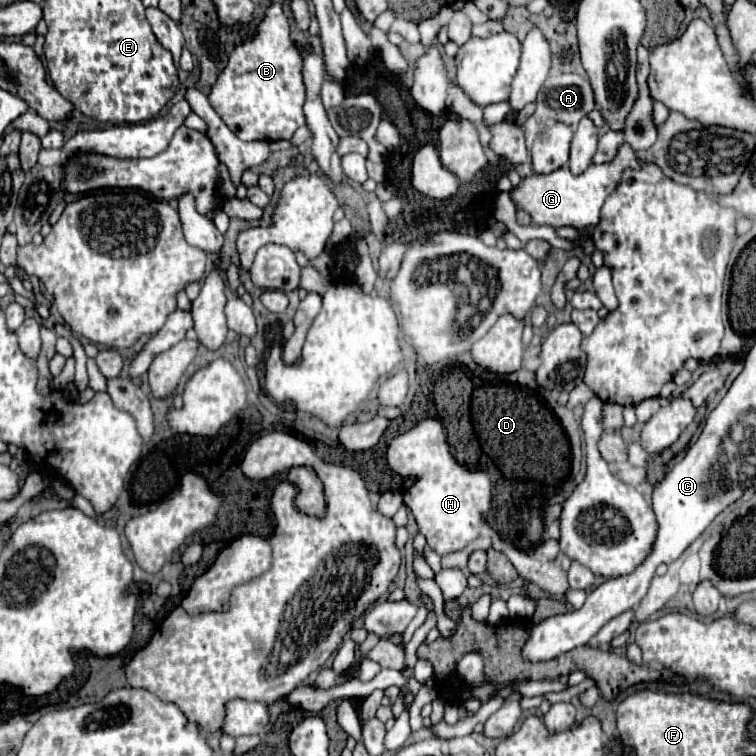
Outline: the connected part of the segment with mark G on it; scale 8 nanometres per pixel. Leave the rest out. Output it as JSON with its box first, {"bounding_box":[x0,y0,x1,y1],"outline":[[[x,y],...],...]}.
{"bounding_box":[511,143,641,229],"outline":[[[621,143],[617,155],[609,163],[589,165],[581,175],[573,175],[569,167],[561,167],[549,175],[531,175],[525,177],[519,187],[511,191],[511,199],[517,207],[527,211],[535,225],[551,225],[551,227],[573,227],[573,229],[589,229],[599,225],[601,207],[605,199],[617,189],[621,183],[621,175],[627,169],[639,169],[641,161],[629,143]]]}

